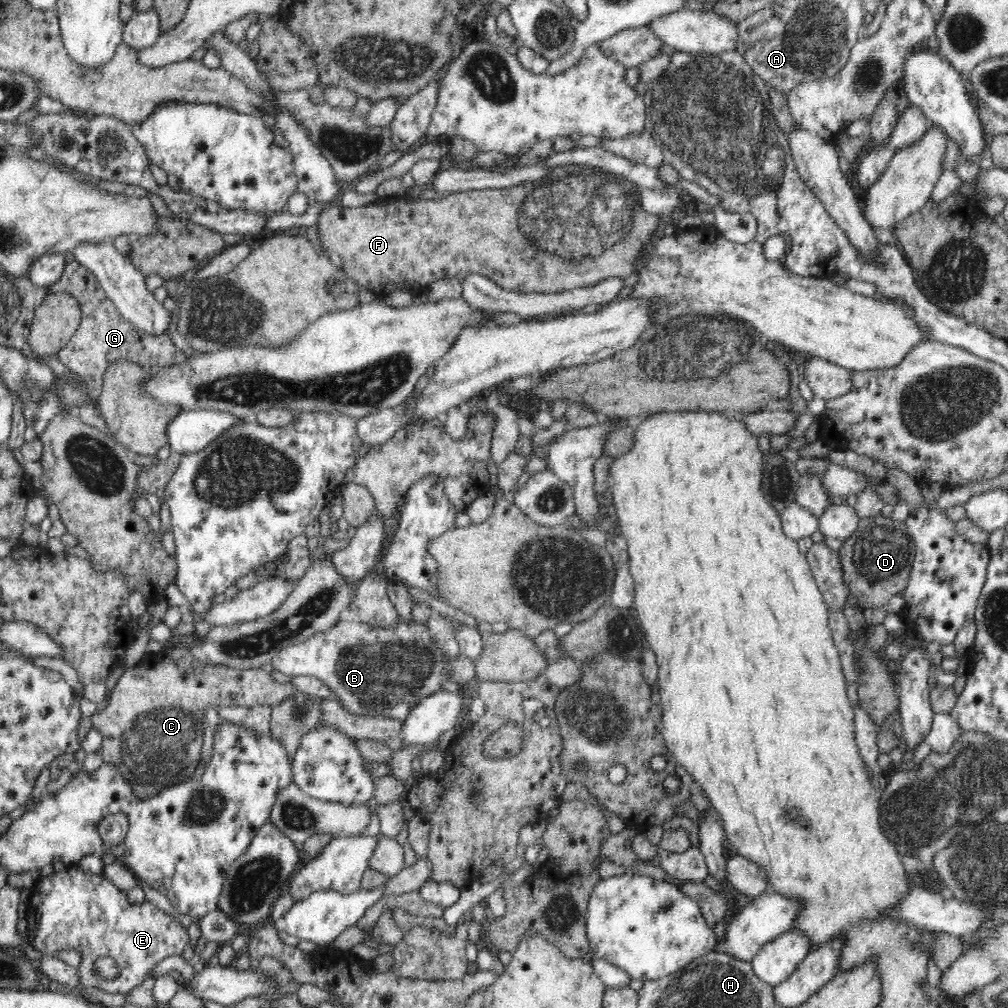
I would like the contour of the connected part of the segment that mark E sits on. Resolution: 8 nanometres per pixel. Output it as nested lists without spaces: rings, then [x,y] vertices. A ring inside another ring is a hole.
[[[70,868],[66,872],[53,872],[46,878],[36,881],[38,892],[32,896],[32,908],[27,908],[26,915],[29,929],[29,942],[34,948],[41,952],[62,952],[74,950],[82,956],[80,962],[80,976],[82,976],[82,987],[98,987],[106,992],[118,992],[127,994],[129,990],[136,988],[140,982],[150,976],[152,969],[158,964],[164,964],[174,956],[181,956],[184,946],[190,942],[187,928],[179,920],[153,906],[152,903],[144,901],[140,905],[130,904],[127,894],[120,892],[116,885],[109,879],[104,880],[102,876],[90,876],[90,873],[82,872],[82,869]],[[108,956],[116,961],[119,975],[113,979],[102,979],[96,975],[94,964],[101,957]]]

